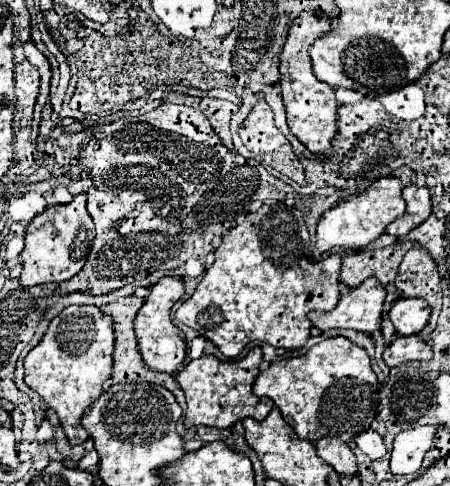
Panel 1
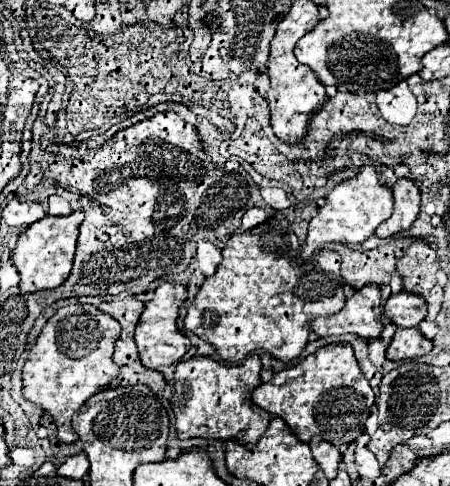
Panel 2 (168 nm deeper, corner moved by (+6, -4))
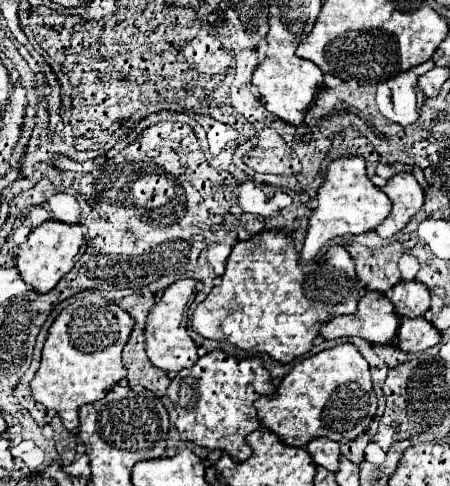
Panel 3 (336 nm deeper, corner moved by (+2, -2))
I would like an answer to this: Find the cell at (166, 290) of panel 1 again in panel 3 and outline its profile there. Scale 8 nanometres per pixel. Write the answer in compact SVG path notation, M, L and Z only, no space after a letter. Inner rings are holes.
M179 279L173 285L169 285L163 291L163 297L159 303L153 305L153 309L147 315L145 321L145 353L149 357L149 361L169 373L169 371L181 371L187 365L193 365L199 357L197 357L197 347L193 343L193 339L187 335L187 305L195 299L195 281L193 279Z

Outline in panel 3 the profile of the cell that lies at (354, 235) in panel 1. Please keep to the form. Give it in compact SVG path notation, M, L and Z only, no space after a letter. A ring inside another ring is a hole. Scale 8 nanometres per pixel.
M341 157L329 163L327 177L317 193L319 205L315 207L313 215L309 217L309 229L307 239L301 249L301 259L309 261L317 255L317 251L333 237L339 235L359 235L373 231L381 221L385 221L391 213L391 201L389 197L371 183L365 169L363 157Z

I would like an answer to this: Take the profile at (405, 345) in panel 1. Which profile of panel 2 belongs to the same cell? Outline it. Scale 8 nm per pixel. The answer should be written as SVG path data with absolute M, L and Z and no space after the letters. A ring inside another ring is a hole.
M397 329L391 345L387 347L387 359L401 361L401 359L413 359L431 353L433 341L425 339L421 331L415 329Z

